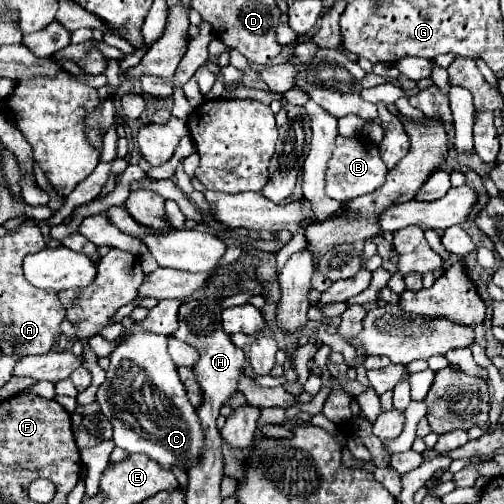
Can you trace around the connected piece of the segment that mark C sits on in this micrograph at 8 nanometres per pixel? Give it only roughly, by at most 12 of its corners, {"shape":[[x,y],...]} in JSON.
{"shape":[[134,331],[96,403],[116,447],[190,469],[204,447],[166,335]]}

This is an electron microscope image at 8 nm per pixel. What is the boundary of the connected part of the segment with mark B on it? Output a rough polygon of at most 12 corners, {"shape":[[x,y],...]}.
{"shape":[[336,137],[328,197],[344,203],[376,191],[388,169],[378,145]]}

